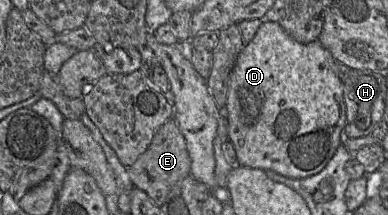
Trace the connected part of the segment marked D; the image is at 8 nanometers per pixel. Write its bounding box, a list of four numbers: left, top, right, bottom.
[225,21,346,179]

